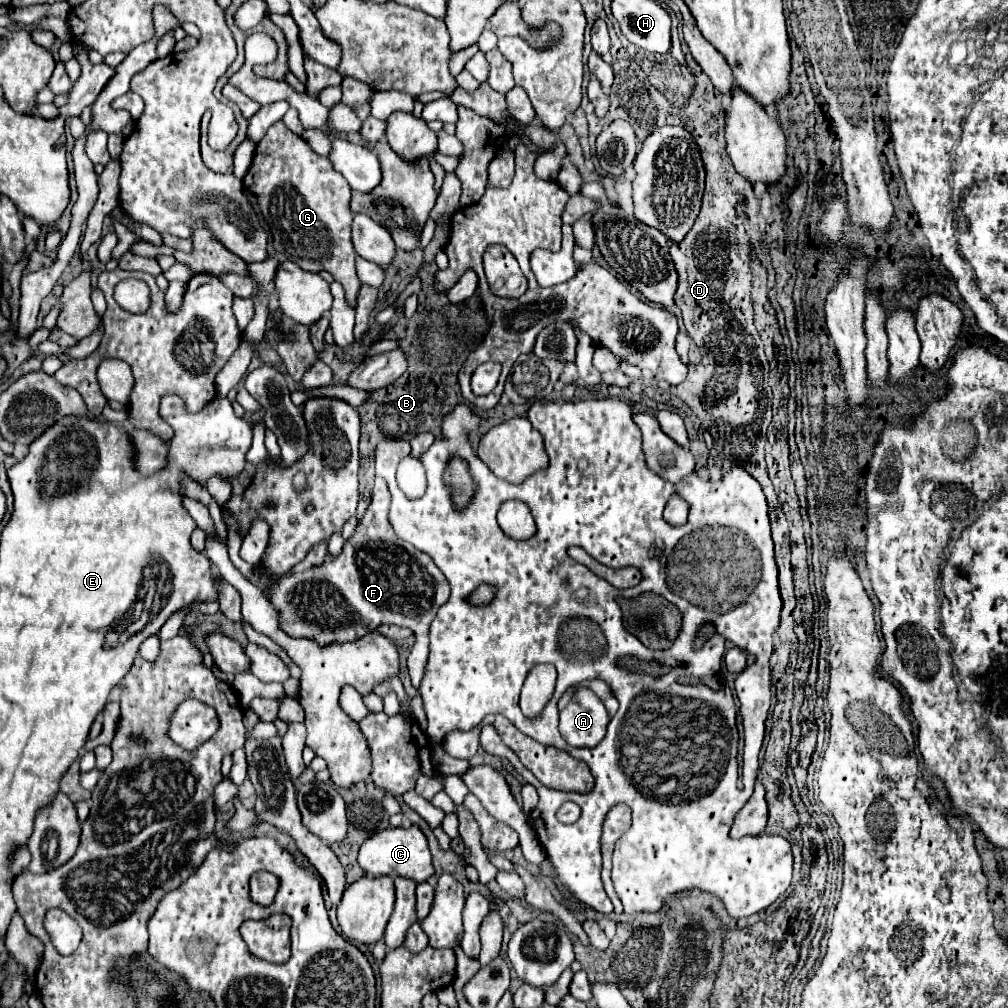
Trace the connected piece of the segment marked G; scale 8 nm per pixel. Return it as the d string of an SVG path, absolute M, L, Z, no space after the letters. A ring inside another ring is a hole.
M280 120L256 144L254 162L244 176L244 188L258 198L258 206L274 238L274 250L304 270L328 270L346 288L346 300L354 308L362 282L356 276L356 252L350 240L352 212L348 202L352 190L344 176L332 168L330 160L312 152L308 142L292 134Z

